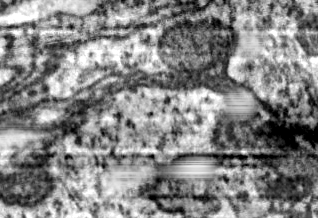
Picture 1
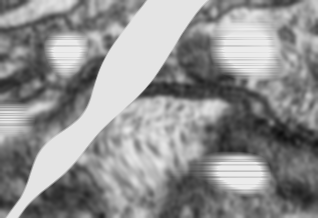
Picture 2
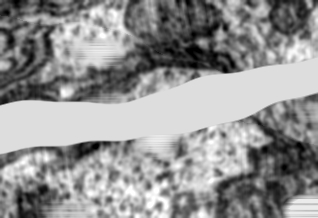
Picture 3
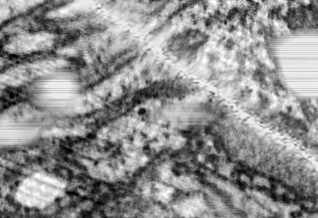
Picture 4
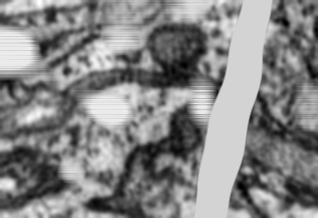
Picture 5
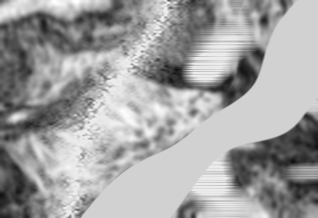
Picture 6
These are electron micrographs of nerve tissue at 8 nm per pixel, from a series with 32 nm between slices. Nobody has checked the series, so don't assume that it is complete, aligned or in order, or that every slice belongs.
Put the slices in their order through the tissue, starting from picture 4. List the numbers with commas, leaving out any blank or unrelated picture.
4, 5, 2, 1, 6, 3

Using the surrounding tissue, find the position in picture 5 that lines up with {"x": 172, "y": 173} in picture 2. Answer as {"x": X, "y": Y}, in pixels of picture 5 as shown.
{"x": 138, "y": 152}

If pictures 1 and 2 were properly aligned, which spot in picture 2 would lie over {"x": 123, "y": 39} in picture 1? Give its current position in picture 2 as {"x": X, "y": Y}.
{"x": 103, "y": 24}

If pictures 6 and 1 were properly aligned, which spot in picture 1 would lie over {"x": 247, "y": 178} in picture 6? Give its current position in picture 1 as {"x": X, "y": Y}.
{"x": 219, "y": 184}

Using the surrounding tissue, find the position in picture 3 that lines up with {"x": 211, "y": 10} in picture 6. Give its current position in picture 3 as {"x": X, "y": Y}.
{"x": 212, "y": 16}

